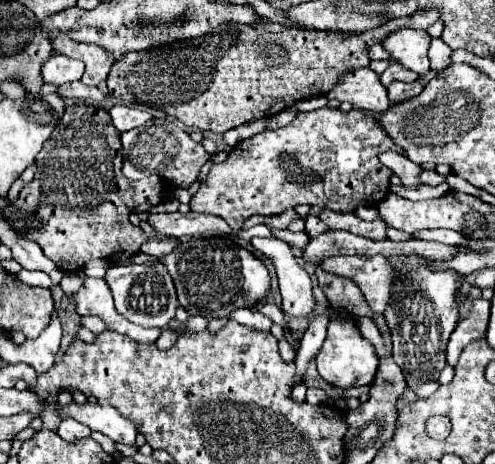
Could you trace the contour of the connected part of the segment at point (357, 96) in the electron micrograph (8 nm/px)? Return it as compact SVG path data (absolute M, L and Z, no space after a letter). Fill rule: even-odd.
M369 67L345 71L335 83L333 91L327 93L327 99L337 99L339 103L349 101L357 109L367 109L375 113L381 113L389 107L387 89L381 85L377 73Z

